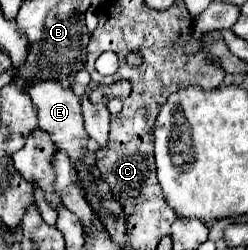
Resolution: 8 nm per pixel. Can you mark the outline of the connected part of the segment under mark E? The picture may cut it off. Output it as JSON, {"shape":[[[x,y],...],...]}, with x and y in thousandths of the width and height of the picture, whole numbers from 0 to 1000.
{"shape":[[[177,320],[105,360],[129,392],[129,416],[153,432],[153,504],[185,520],[226,576],[234,600],[274,608],[290,656],[315,656],[331,640],[347,592],[355,592],[355,544],[339,520],[339,480],[323,456],[323,392],[290,376],[282,352],[250,352],[234,320]]]}

